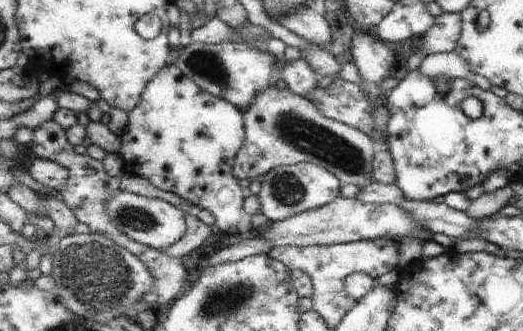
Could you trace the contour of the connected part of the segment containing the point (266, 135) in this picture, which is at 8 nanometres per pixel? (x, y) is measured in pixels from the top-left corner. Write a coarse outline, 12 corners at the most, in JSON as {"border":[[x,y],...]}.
{"border":[[276,85],[245,116],[234,177],[312,163],[374,181],[378,145]]}

